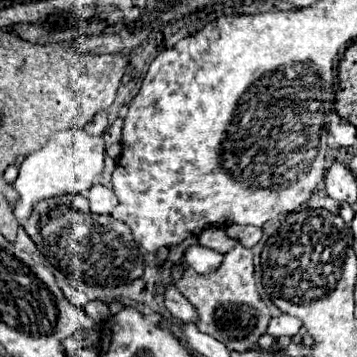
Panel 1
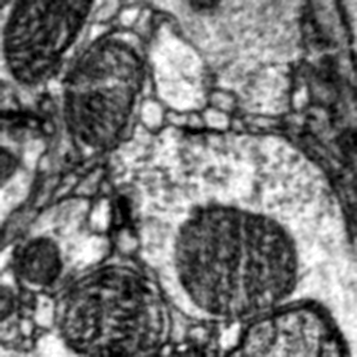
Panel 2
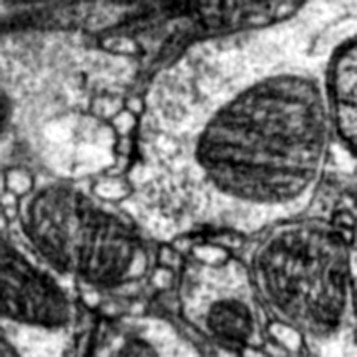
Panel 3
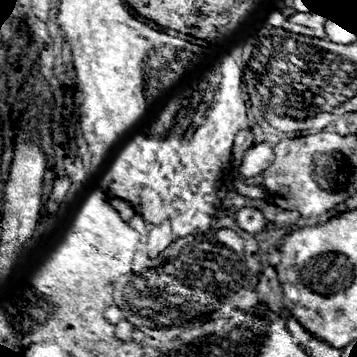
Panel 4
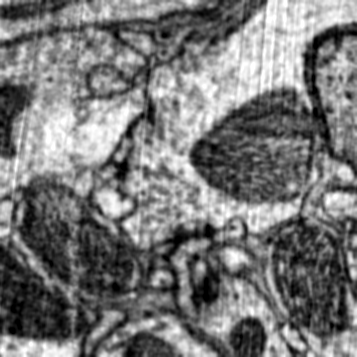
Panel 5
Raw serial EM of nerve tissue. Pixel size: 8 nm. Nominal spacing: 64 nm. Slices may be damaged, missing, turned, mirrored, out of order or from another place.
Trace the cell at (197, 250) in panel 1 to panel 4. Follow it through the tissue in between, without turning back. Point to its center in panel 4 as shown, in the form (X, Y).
(259, 157)

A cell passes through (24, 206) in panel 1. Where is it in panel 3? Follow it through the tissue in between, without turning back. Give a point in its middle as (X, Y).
(79, 145)

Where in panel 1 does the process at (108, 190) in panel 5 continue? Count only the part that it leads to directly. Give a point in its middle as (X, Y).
(103, 200)

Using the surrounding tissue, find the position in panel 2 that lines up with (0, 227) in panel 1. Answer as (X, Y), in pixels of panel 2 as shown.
(104, 6)

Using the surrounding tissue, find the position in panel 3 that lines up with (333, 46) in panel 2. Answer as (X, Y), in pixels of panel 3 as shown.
(79, 7)

